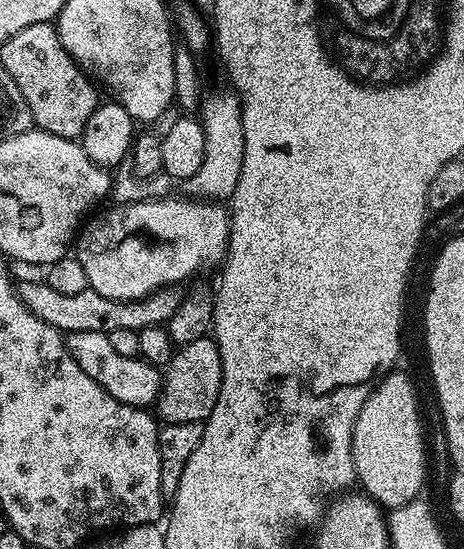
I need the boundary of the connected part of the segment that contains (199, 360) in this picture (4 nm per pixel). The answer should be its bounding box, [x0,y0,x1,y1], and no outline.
[156,337,222,423]

